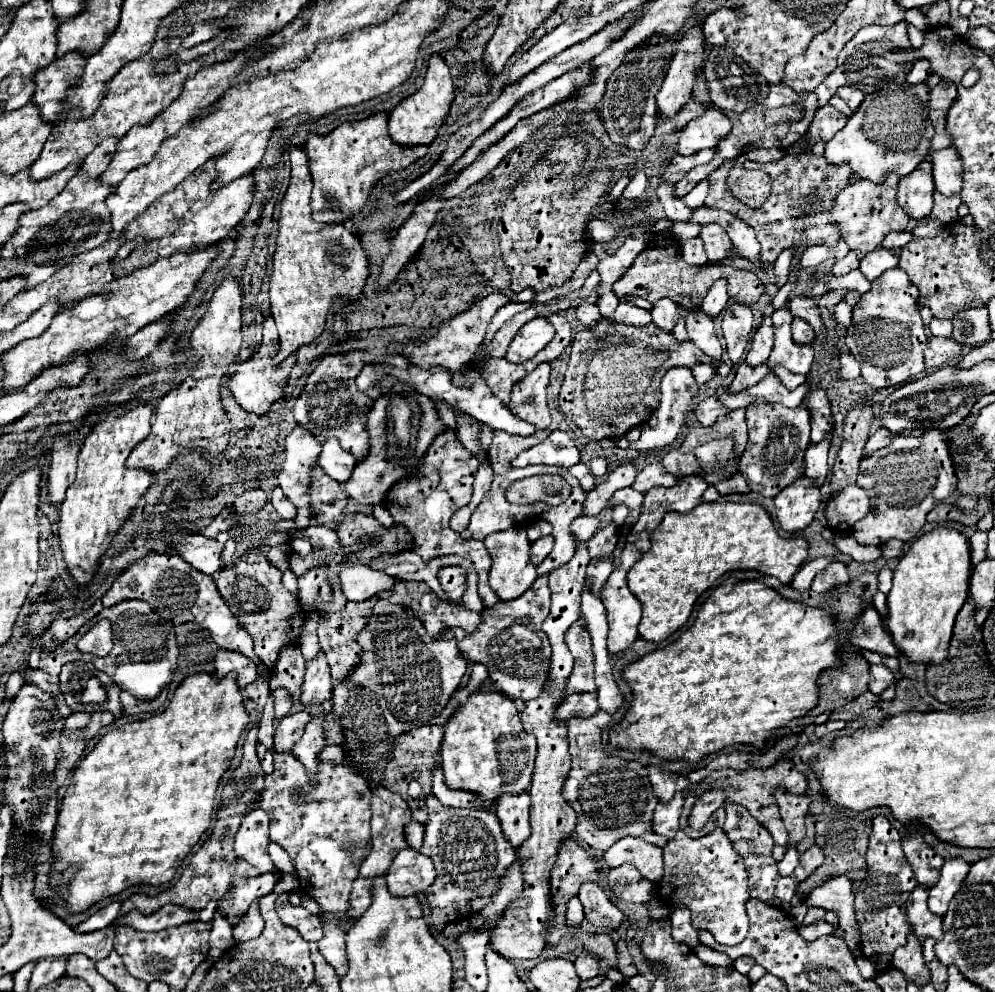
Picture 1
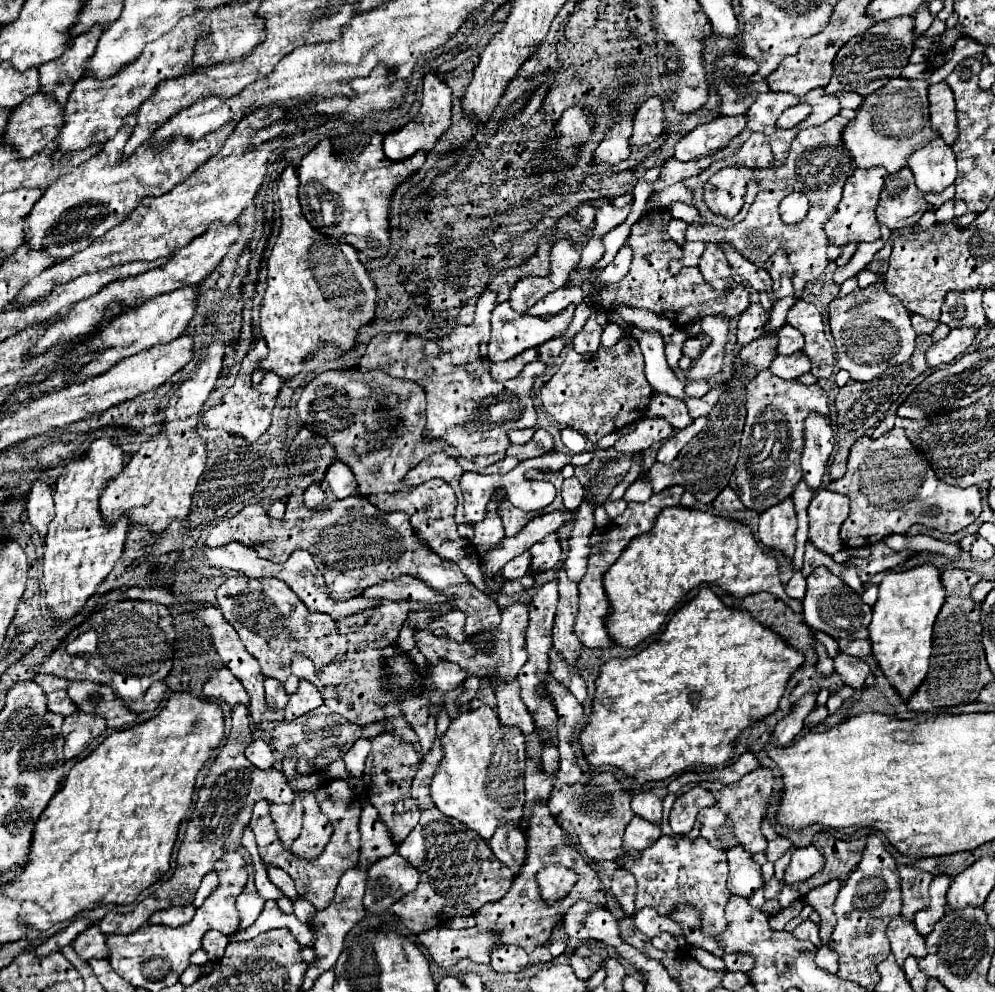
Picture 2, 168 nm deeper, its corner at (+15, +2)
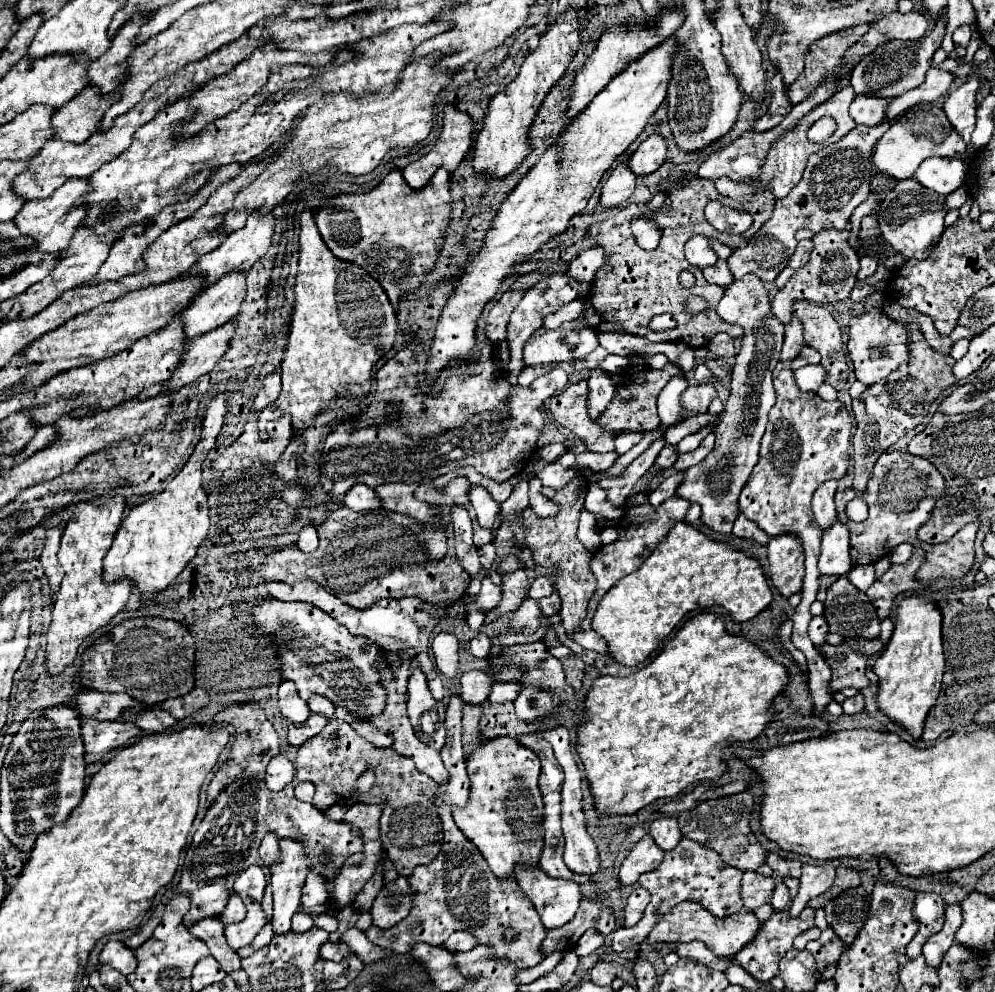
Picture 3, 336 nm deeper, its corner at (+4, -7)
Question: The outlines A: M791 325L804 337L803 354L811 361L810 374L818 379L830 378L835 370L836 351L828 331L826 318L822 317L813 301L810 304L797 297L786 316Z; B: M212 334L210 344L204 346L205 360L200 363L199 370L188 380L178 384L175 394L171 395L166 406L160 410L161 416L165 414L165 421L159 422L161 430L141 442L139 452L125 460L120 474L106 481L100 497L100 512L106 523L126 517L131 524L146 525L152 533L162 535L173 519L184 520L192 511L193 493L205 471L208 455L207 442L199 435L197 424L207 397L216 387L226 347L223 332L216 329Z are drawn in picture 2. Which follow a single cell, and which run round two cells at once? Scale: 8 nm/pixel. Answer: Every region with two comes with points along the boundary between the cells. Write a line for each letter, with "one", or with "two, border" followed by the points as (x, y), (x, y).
A: one
B: one

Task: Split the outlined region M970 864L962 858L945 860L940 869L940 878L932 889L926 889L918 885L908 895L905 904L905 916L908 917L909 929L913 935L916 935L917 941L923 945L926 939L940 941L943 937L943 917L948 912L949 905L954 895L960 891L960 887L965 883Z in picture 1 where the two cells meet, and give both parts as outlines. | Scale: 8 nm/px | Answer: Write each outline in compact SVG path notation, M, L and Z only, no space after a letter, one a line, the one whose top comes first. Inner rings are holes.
M962 858L945 860L940 869L940 878L937 884L929 889L927 906L932 915L944 917L954 895L960 891L965 883L970 864Z
M915 888L908 895L905 904L905 916L908 917L909 929L923 945L926 939L940 941L943 937L943 917L932 915L927 906L929 889Z

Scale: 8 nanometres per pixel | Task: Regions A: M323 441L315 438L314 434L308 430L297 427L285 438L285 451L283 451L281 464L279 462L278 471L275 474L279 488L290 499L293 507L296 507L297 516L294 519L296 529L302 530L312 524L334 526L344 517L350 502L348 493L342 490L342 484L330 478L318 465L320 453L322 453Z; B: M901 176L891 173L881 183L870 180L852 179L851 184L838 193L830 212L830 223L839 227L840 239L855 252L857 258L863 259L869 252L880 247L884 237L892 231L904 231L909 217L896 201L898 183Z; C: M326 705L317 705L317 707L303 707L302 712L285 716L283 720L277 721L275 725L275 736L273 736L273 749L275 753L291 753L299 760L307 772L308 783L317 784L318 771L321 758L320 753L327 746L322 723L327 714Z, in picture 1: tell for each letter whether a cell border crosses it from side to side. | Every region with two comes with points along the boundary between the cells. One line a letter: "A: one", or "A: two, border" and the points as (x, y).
A: two, border (317, 465), (312, 469), (310, 489), (308, 491), (312, 523)
B: one
C: two, border (303, 711), (306, 710), (310, 718), (302, 735), (291, 748), (291, 753)

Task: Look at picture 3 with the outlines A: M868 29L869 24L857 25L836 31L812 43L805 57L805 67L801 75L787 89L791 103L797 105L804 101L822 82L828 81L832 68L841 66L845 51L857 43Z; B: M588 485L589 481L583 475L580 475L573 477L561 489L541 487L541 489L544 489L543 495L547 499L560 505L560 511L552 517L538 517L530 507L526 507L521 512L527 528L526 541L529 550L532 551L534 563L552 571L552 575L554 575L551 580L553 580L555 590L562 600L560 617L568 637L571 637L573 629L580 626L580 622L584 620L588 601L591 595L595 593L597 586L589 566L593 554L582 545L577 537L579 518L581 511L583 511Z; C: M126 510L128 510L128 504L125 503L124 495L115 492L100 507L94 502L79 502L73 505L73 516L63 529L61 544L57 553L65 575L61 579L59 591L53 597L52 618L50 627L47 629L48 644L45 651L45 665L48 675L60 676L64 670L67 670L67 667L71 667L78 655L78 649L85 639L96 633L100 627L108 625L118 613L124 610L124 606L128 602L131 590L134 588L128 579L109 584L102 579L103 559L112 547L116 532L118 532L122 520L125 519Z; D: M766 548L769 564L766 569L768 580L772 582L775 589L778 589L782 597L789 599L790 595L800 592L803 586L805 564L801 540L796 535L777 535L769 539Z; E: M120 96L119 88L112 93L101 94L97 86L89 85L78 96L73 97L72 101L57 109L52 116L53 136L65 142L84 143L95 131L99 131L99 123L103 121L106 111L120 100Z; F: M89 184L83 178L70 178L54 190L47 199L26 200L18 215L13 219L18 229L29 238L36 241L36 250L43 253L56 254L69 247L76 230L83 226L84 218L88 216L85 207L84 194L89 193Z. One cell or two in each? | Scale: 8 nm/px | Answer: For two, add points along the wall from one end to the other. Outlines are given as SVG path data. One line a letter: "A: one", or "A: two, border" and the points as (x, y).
A: one
B: one
C: one
D: one
E: one
F: one

